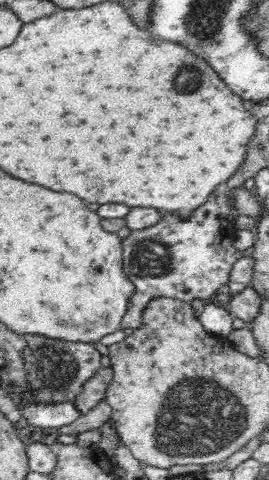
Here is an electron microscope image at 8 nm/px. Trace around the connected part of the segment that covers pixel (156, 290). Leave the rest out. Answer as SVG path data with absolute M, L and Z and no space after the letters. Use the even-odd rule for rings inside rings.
M222 191L212 193L212 197L196 209L190 217L182 219L176 215L166 215L156 225L142 231L132 231L124 239L124 273L132 277L136 293L129 301L122 321L122 328L134 331L144 322L144 310L150 301L170 298L190 304L195 299L211 302L219 290L229 283L229 274L242 256L232 242L237 229L230 217L231 208L226 203ZM132 267L140 269L140 275Z

